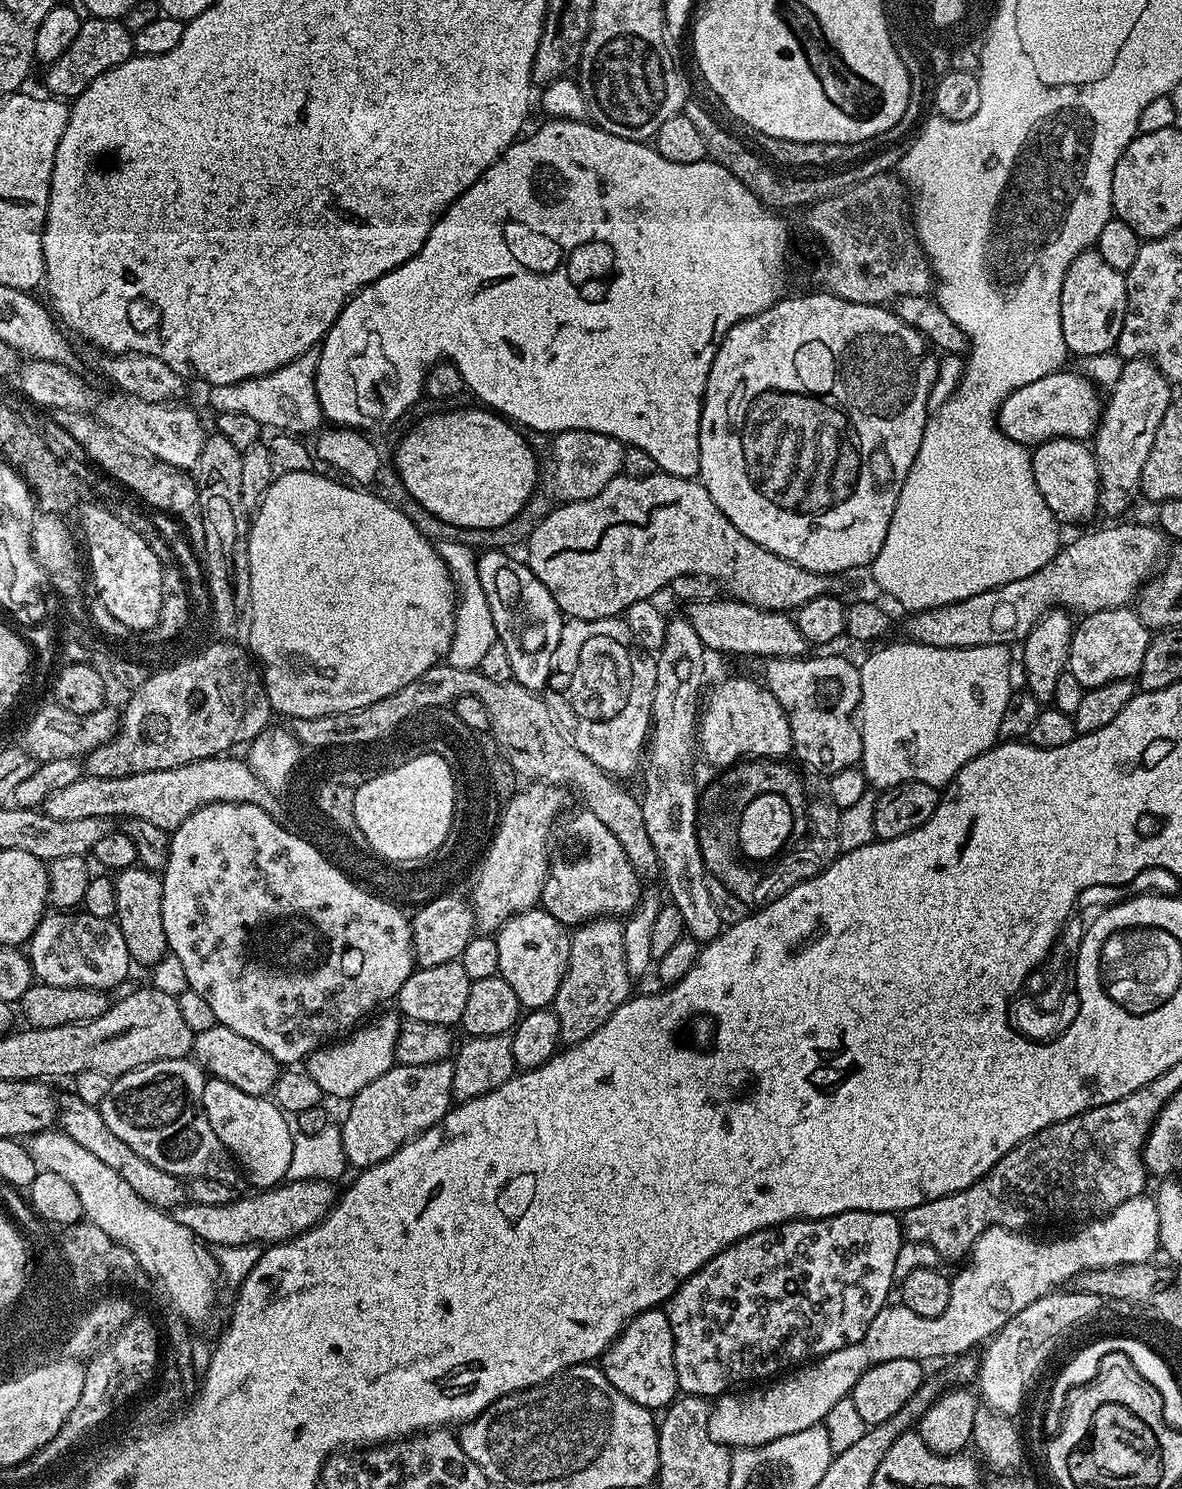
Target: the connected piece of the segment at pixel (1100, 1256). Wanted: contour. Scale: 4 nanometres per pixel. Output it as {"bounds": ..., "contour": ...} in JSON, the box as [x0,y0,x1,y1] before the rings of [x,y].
{"bounds":[708,1194,1160,1450],"contour":[[[1148,1194],[1130,1198],[1126,1202],[1122,1202],[1122,1206],[1109,1212],[1107,1216],[1093,1219],[1077,1228],[1080,1229],[1073,1236],[1064,1236],[1061,1240],[1035,1240],[1032,1236],[1011,1232],[1011,1227],[1008,1226],[988,1228],[974,1242],[970,1253],[972,1264],[965,1263],[963,1265],[965,1268],[957,1276],[951,1277],[950,1306],[946,1306],[946,1310],[941,1316],[922,1318],[918,1314],[914,1314],[914,1310],[905,1308],[899,1302],[885,1306],[874,1318],[874,1322],[870,1322],[866,1334],[858,1342],[848,1344],[842,1350],[834,1350],[830,1354],[813,1359],[811,1362],[784,1374],[789,1374],[789,1376],[781,1375],[776,1378],[781,1378],[781,1380],[773,1379],[768,1382],[773,1382],[773,1384],[768,1384],[765,1388],[749,1387],[747,1389],[749,1392],[745,1396],[725,1394],[715,1397],[708,1423],[710,1438],[714,1438],[714,1442],[735,1450],[737,1448],[762,1446],[766,1442],[774,1442],[786,1434],[798,1434],[798,1430],[806,1430],[810,1426],[823,1422],[826,1414],[830,1414],[830,1409],[833,1406],[838,1406],[838,1402],[849,1399],[858,1378],[862,1378],[862,1374],[866,1374],[866,1370],[870,1370],[875,1364],[890,1362],[894,1358],[927,1362],[927,1360],[936,1360],[939,1356],[955,1358],[969,1353],[979,1340],[984,1342],[995,1336],[999,1328],[1006,1326],[1006,1322],[1010,1322],[1010,1318],[1014,1318],[1014,1314],[1018,1314],[1018,1310],[1026,1310],[1026,1306],[1030,1306],[1030,1302],[1042,1298],[1047,1292],[1059,1289],[1069,1281],[1073,1274],[1090,1268],[1147,1264],[1155,1257],[1152,1255],[1158,1252],[1160,1248],[1158,1210],[1155,1199]]]}

